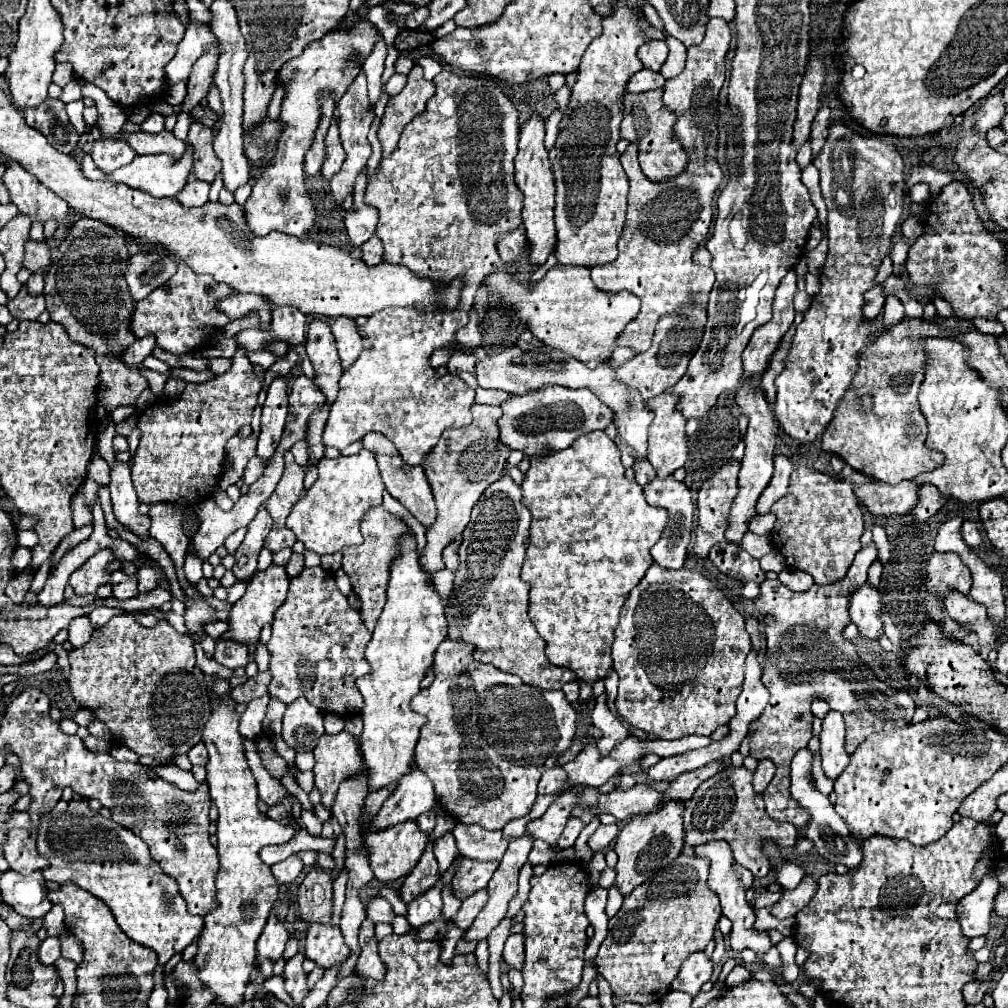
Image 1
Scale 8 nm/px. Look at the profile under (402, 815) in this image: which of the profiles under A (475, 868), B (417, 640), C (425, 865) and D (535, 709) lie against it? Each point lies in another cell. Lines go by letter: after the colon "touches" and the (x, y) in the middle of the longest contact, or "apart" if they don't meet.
A: apart
B: touches (407, 773)
C: apart
D: touches (429, 780)

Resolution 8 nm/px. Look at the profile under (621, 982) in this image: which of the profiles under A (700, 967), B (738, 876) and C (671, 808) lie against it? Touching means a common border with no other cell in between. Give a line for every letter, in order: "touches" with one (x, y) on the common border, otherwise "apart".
A: touches (681, 965)
B: touches (708, 884)
C: touches (653, 875)

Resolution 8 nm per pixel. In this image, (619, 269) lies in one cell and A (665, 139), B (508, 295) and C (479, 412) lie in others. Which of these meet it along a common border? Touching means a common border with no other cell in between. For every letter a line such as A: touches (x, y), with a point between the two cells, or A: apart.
A: touches (675, 136)
B: touches (618, 292)
C: apart

